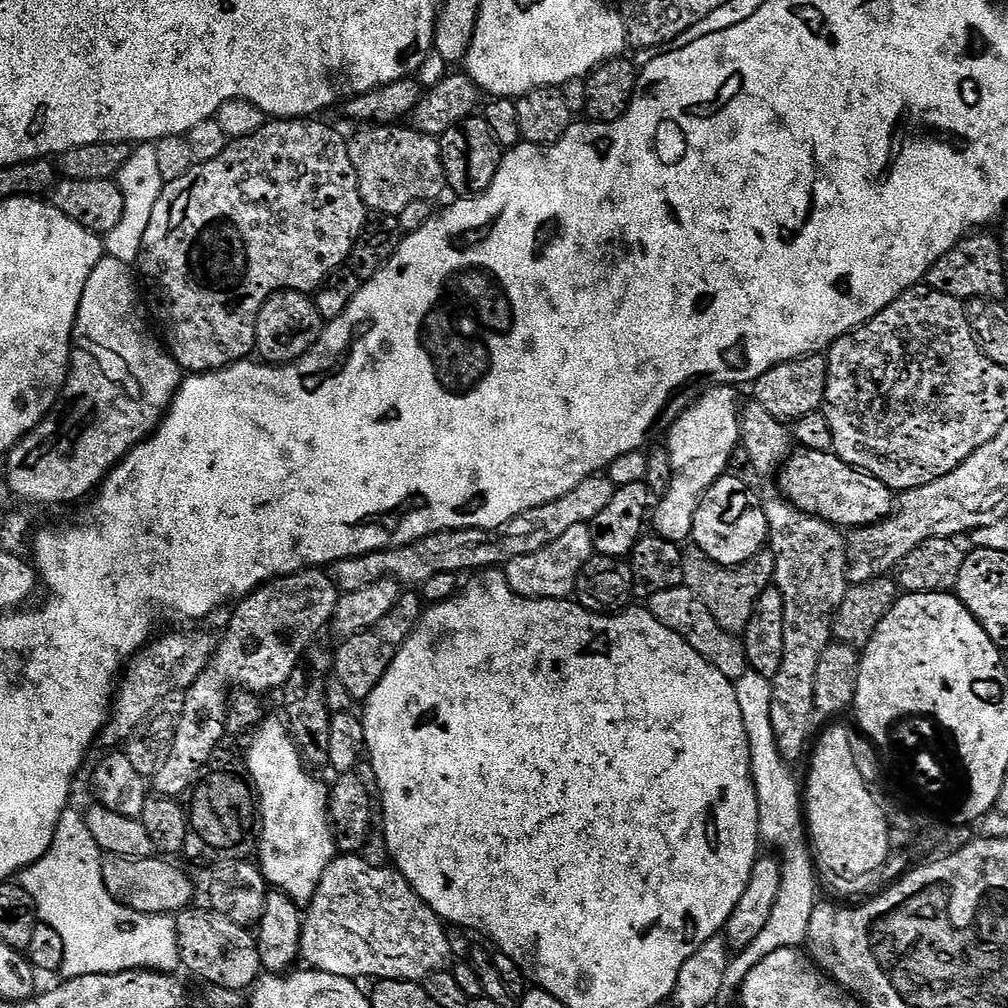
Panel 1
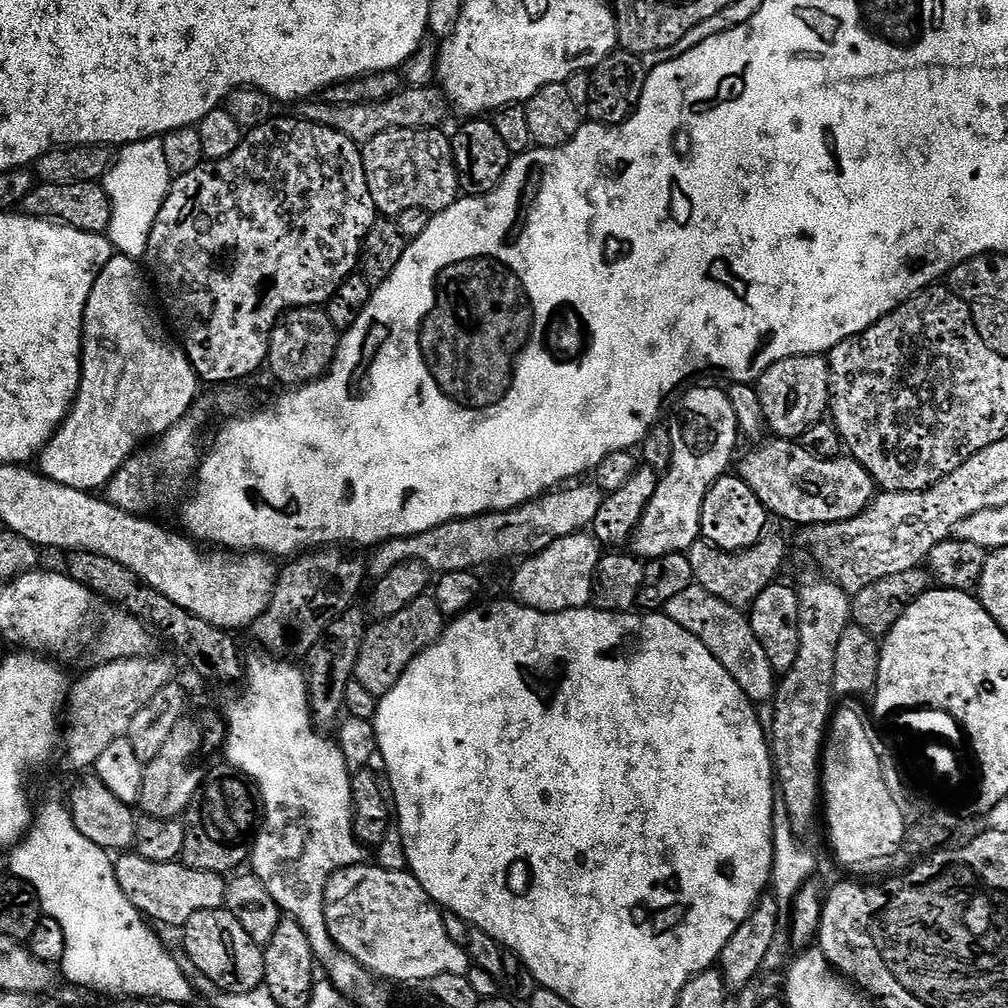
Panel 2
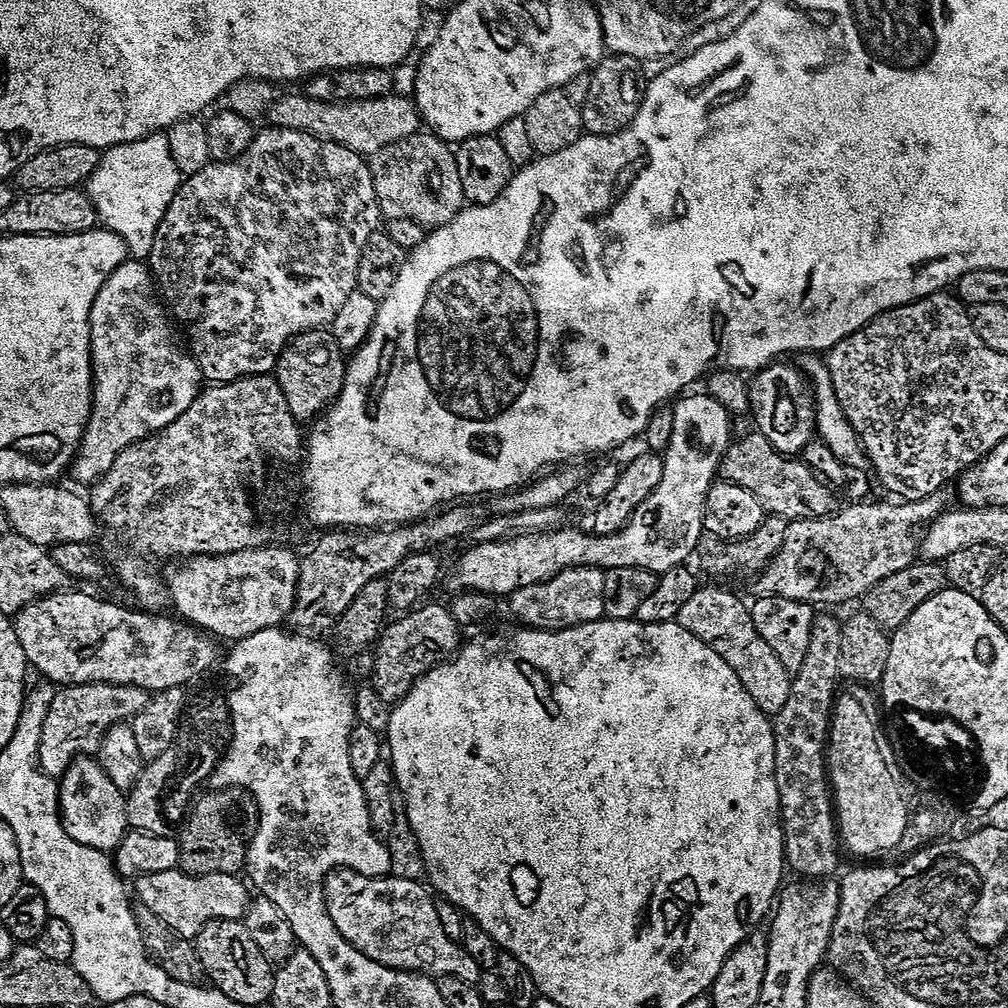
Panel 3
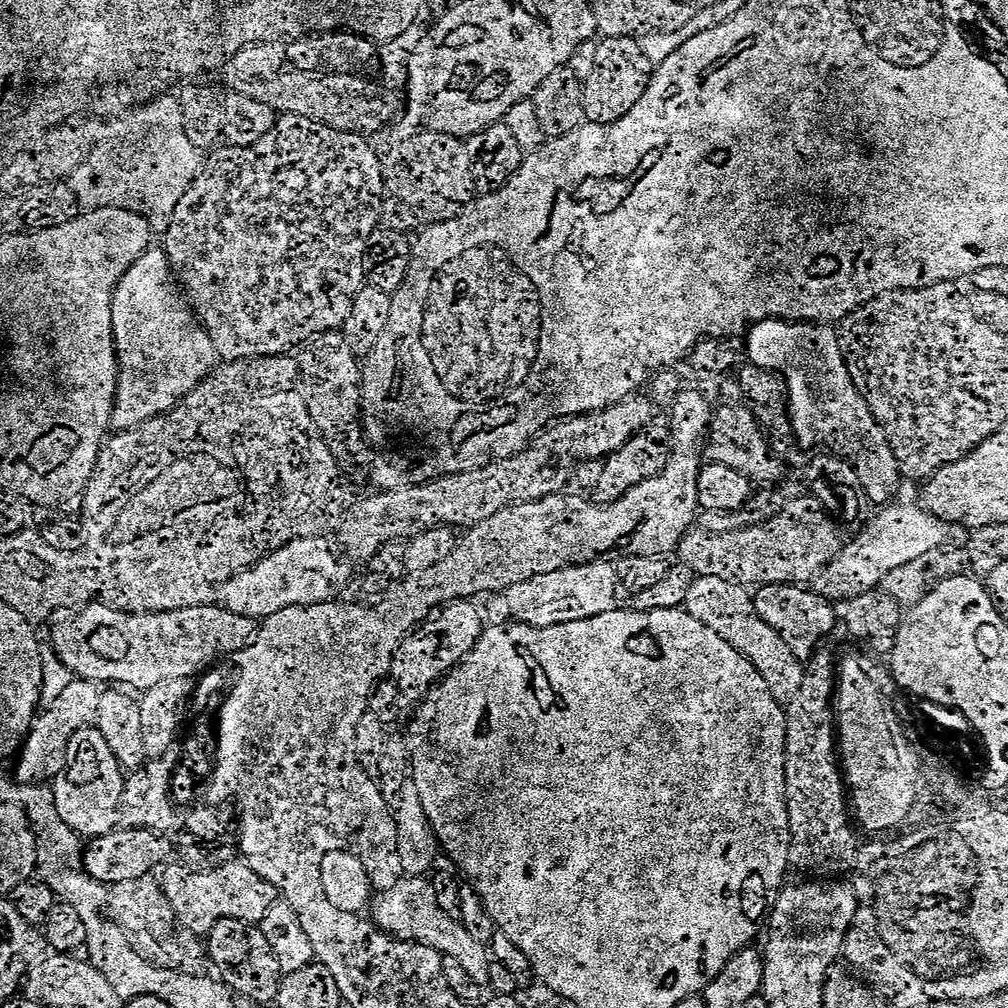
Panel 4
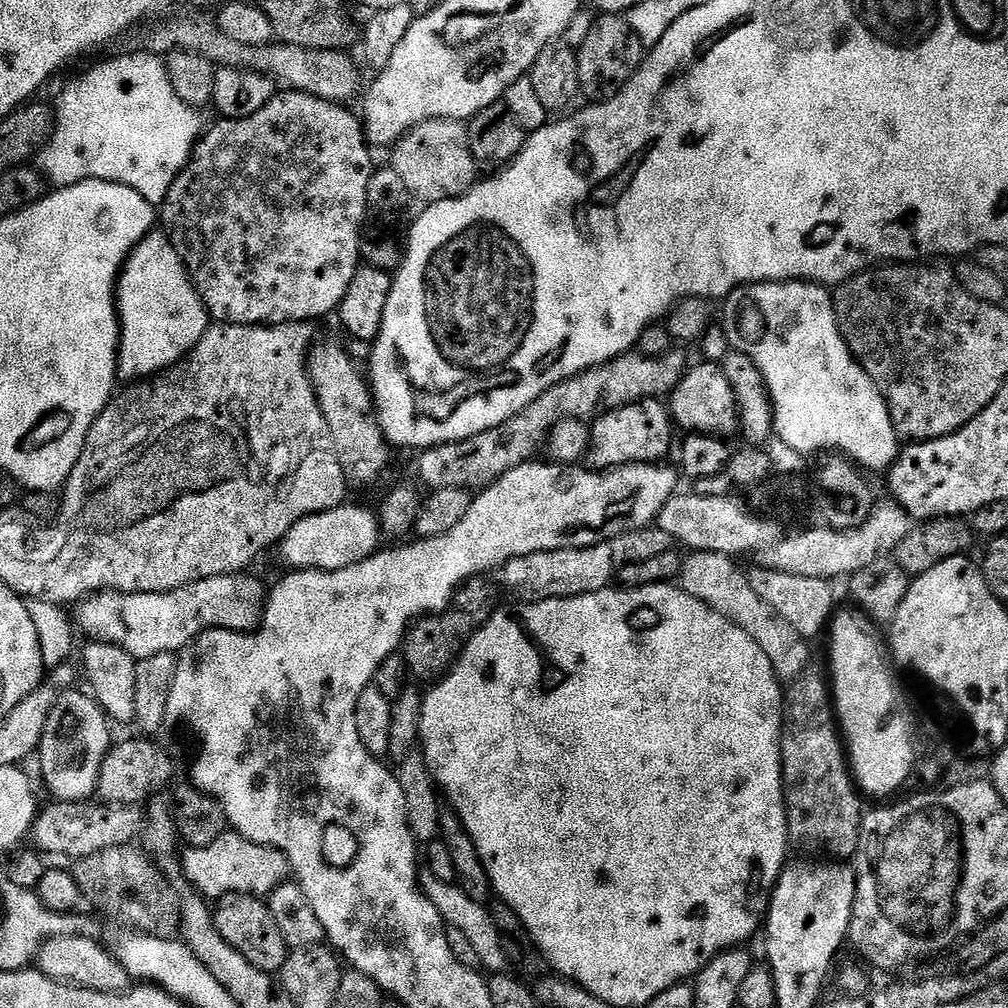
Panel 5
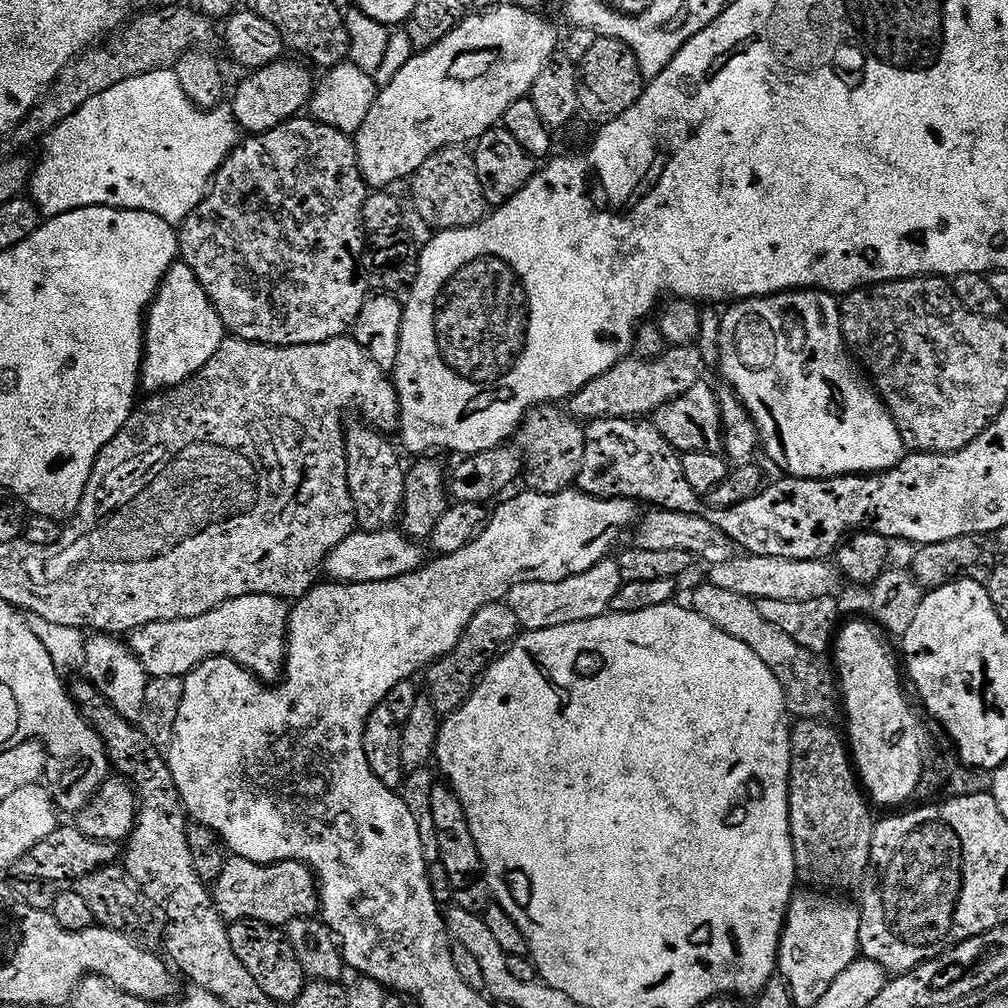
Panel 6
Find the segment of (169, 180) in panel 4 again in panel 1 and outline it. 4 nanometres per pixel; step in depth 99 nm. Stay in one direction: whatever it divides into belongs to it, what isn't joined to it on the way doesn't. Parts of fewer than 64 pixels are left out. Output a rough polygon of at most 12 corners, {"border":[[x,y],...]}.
{"border":[[151,143],[133,147],[118,177],[122,215],[104,251],[139,261],[164,186]]}

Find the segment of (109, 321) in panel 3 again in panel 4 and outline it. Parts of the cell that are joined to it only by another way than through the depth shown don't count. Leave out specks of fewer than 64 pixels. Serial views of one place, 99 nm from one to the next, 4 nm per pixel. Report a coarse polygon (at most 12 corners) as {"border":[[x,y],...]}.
{"border":[[163,247],[112,299],[116,405],[128,432],[212,373],[216,347]]}

